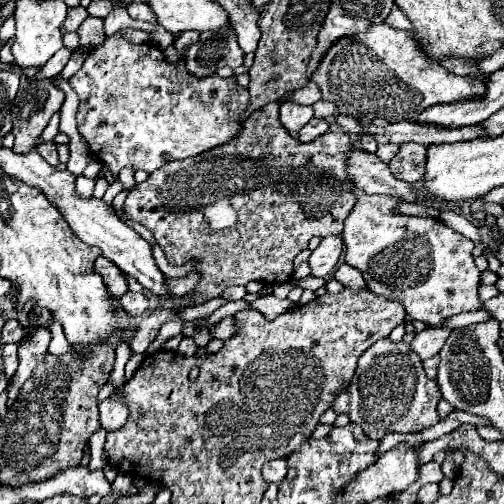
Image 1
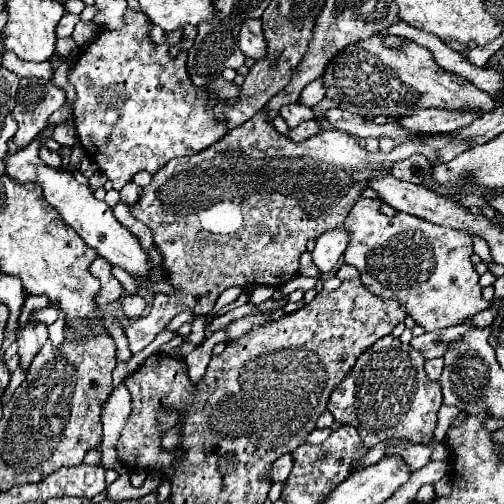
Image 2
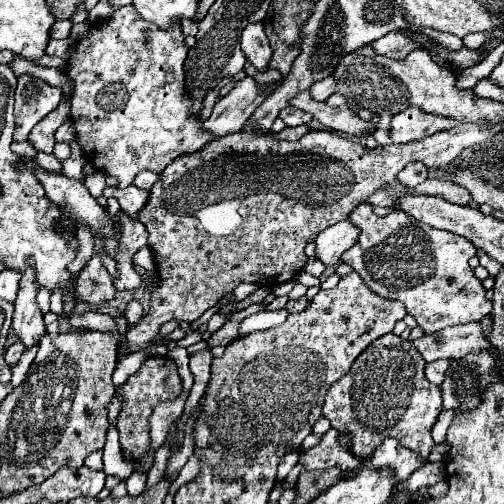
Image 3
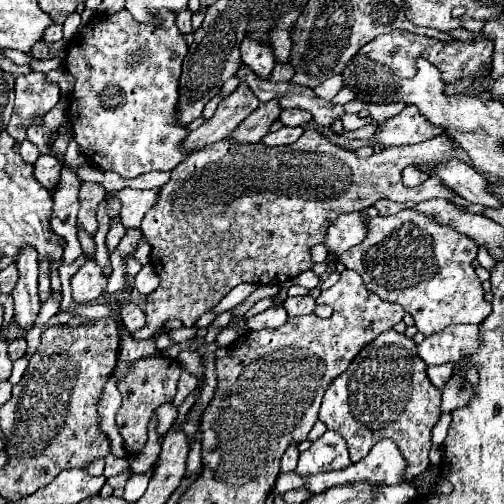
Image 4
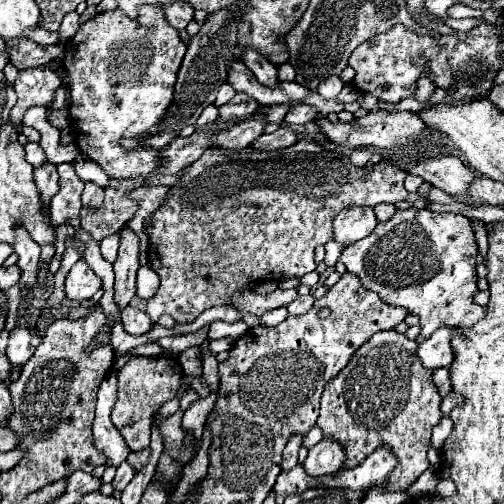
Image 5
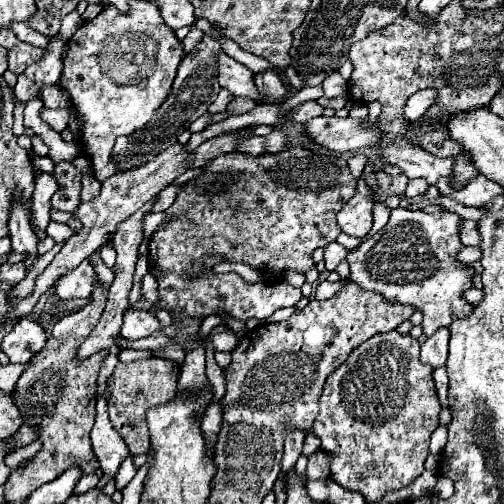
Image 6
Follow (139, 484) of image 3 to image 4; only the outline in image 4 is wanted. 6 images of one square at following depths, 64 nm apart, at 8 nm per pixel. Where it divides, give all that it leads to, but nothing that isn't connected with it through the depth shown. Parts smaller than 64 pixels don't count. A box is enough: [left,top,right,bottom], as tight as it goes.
[124,470,152,500]

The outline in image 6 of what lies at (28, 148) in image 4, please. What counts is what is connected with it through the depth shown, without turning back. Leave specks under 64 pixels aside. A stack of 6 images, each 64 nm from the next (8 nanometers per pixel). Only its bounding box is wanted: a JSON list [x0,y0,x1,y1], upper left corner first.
[29,149,55,175]

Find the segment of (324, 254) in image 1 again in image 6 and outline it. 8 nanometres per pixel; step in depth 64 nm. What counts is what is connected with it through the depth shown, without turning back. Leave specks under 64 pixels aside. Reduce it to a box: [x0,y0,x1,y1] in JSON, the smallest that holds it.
[338,163,374,240]

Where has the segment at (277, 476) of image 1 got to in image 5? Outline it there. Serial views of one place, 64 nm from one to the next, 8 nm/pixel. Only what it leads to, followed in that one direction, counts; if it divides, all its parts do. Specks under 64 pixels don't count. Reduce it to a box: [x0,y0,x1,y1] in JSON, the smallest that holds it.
[282,436,302,470]

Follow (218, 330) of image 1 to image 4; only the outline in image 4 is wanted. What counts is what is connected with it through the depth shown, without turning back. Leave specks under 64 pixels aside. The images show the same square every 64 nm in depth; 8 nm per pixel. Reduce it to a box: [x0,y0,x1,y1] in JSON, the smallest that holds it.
[244,306,288,332]

